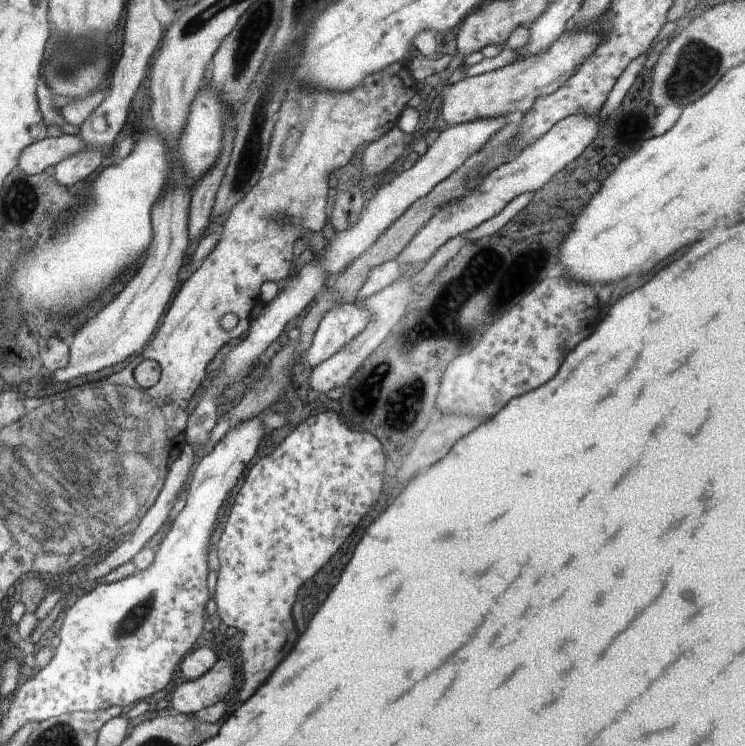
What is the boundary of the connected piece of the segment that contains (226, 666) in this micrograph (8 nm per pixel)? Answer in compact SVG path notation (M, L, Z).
M218 659L218 662L198 678L184 682L169 696L173 708L180 714L192 715L208 708L230 692L234 685L234 670L229 662Z

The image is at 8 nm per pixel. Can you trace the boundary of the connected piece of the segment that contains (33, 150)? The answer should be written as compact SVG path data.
M63 135L58 138L44 137L26 146L18 158L18 168L29 175L37 175L54 168L61 160L78 154L84 148L79 135Z

